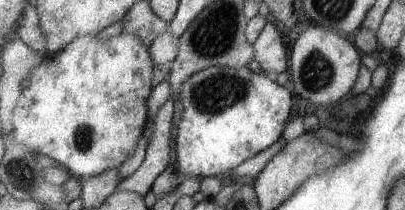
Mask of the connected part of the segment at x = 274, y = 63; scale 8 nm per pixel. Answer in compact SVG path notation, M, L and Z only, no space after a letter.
M269 19L261 34L252 47L255 49L255 60L261 65L264 74L279 74L287 70L287 48L281 40L279 30L273 26Z

